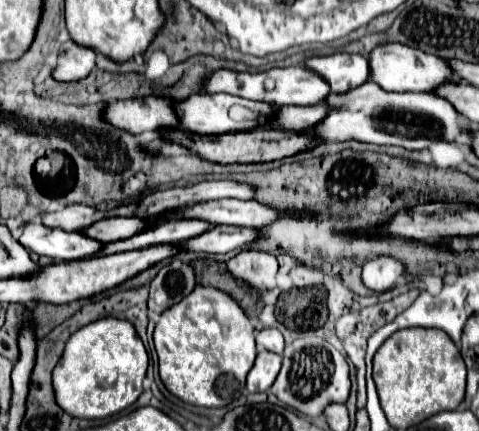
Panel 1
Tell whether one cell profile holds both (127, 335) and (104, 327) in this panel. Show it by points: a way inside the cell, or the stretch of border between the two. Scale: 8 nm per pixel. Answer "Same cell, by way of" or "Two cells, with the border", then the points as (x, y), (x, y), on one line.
Same cell, by way of (125, 332)

